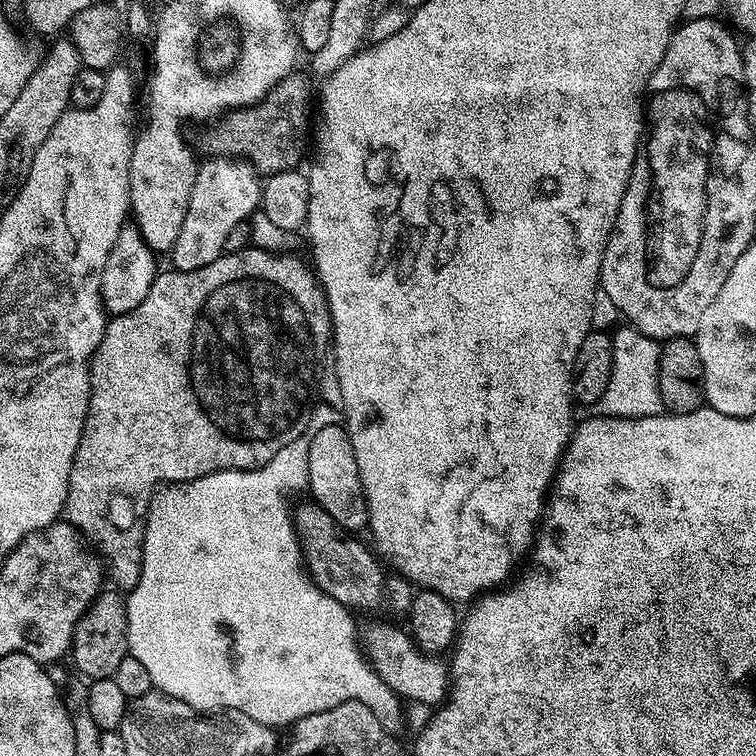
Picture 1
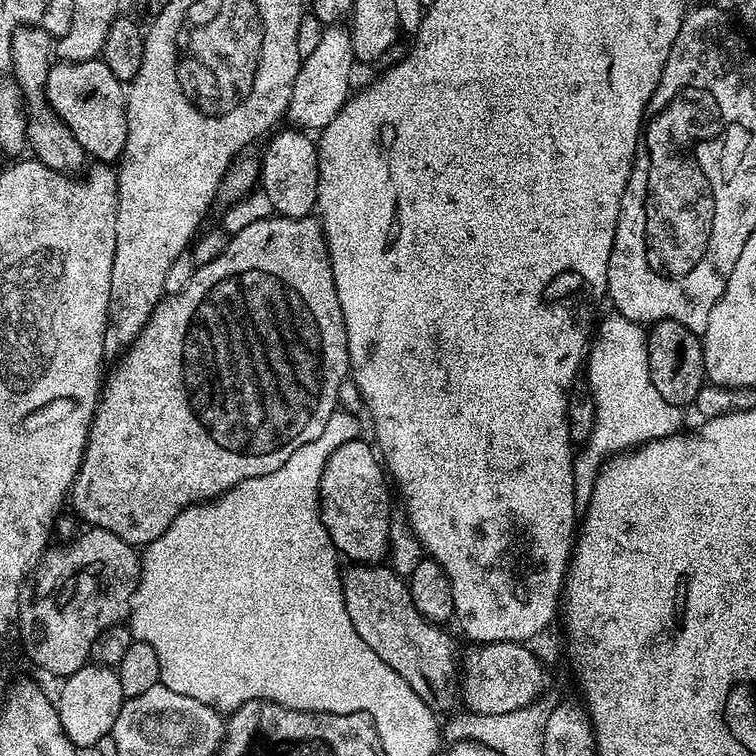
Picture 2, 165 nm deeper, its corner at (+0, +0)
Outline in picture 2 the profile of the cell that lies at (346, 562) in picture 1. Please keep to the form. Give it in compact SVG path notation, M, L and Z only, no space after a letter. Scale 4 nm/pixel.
M353 563L342 572L344 601L354 630L434 710L452 708L458 704L456 676L458 680L458 656L452 636L439 624L429 622L418 612L405 577L393 572L388 566L369 566Z

